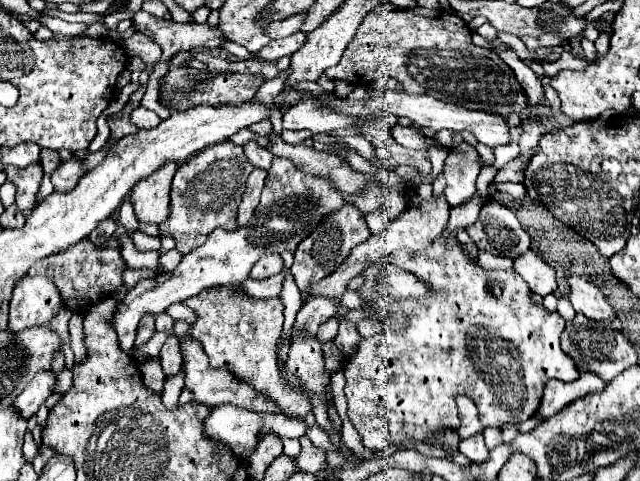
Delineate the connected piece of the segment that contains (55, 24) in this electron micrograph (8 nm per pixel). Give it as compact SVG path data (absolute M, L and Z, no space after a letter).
M37 16L33 20L39 21L49 28L54 34L78 35L82 33L88 25L85 23L69 23L58 17Z

